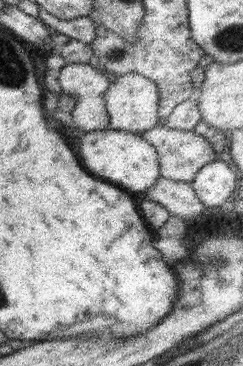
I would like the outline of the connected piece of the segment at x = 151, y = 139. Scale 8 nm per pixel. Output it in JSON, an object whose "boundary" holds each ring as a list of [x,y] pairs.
{"boundary":[[[165,125],[155,126],[141,133],[140,136],[156,151],[159,177],[163,179],[189,184],[199,168],[217,159],[211,144],[193,130],[169,129]]]}

